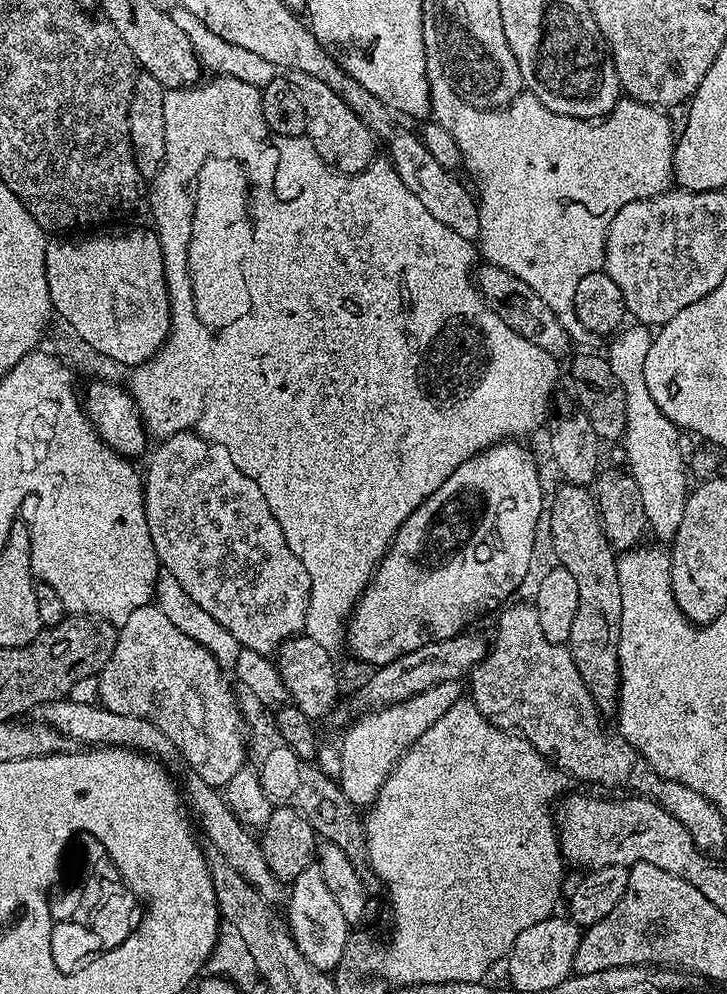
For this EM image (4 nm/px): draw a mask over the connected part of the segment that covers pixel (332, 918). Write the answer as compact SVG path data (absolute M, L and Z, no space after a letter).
M319 866L302 870L302 874L298 874L298 878L292 881L290 891L292 893L288 896L288 916L286 915L289 933L294 938L302 958L306 958L310 966L320 972L331 973L332 968L338 967L343 960L345 963L346 953L349 951L350 925L346 918L342 918L342 910L338 907L338 902L334 902L334 894L330 894Z

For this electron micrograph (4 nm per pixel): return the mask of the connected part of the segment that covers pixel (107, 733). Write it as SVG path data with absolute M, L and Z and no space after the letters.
M72 699L55 700L42 705L38 710L38 716L41 716L39 719L47 727L58 730L67 736L69 741L76 742L78 740L84 746L133 748L135 752L143 752L145 756L152 756L155 760L160 761L173 773L178 774L187 805L194 813L198 824L198 819L200 819L199 827L202 832L202 827L204 827L209 842L216 847L216 854L222 857L231 868L238 870L238 874L245 876L248 883L253 884L255 888L267 890L267 888L277 887L278 882L274 878L270 866L266 866L266 858L260 849L259 839L255 835L251 836L253 833L232 812L230 805L225 800L225 793L219 788L210 786L210 782L206 782L194 769L187 767L180 755L180 748L174 746L174 742L170 742L170 738L166 738L166 734L162 734L162 730L158 730L158 726L154 726L152 720L138 718L134 714L114 714L99 703L87 704L84 700Z

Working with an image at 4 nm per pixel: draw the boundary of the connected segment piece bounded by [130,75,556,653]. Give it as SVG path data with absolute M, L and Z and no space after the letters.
M217 75L212 79L214 80L210 81L209 84L201 83L199 86L169 88L164 93L162 111L165 114L166 150L164 163L150 184L150 212L152 208L153 222L151 221L151 223L154 225L156 235L160 238L162 254L164 255L164 277L168 287L168 301L172 307L172 331L168 333L166 342L151 360L146 361L145 364L137 364L131 369L130 391L132 399L136 402L136 408L140 411L140 418L144 421L145 429L151 435L153 432L156 438L163 438L179 432L197 432L203 440L209 440L218 446L226 446L226 450L230 450L230 458L234 458L234 466L238 466L238 470L242 470L242 474L246 474L246 478L254 478L254 482L258 482L258 490L262 490L266 494L266 502L272 507L274 518L278 518L278 526L282 526L282 534L286 534L290 550L294 550L294 554L302 562L302 566L306 566L306 574L310 574L312 589L306 610L303 635L314 638L314 642L318 642L318 646L322 646L330 653L335 653L336 647L339 644L341 647L342 641L345 639L346 621L352 615L353 606L356 605L358 598L371 580L372 573L375 572L380 559L392 544L394 534L400 529L402 522L406 522L406 518L410 518L410 514L414 514L414 510L418 510L418 506L422 506L422 502L426 502L426 498L430 498L430 494L434 494L434 490L438 490L438 486L442 486L442 482L446 482L446 478L450 478L450 474L454 474L454 470L458 470L458 466L462 466L462 462L466 462L474 454L486 450L491 444L508 442L513 438L524 438L525 429L529 429L533 433L537 431L537 420L540 420L541 409L544 408L545 393L548 393L552 385L556 357L548 352L539 352L538 348L516 339L516 336L509 332L508 326L505 327L504 324L500 323L500 320L488 312L487 308L481 307L480 300L477 300L475 292L472 292L467 281L467 269L477 263L476 252L472 249L474 247L473 241L462 238L462 234L454 234L454 230L450 230L450 226L442 226L442 222L438 222L434 218L434 214L430 214L430 210L426 210L426 206L422 206L422 202L418 202L418 198L414 198L414 194L410 194L406 182L402 182L402 178L398 178L396 167L392 164L391 159L383 158L384 160L380 160L381 158L376 158L360 172L341 174L329 168L320 159L320 155L317 154L315 146L309 142L307 135L277 136L276 133L271 132L268 129L268 123L262 118L262 102L257 93L250 90L247 85L234 82L228 76Z

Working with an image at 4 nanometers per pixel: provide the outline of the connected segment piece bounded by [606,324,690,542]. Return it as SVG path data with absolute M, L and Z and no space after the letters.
M632 324L613 335L606 359L614 376L622 380L628 392L628 449L642 498L649 517L649 531L657 541L670 542L676 536L688 501L690 483L686 480L686 458L680 444L681 431L660 410L650 397L645 378L645 360L652 345L653 333L647 325Z

